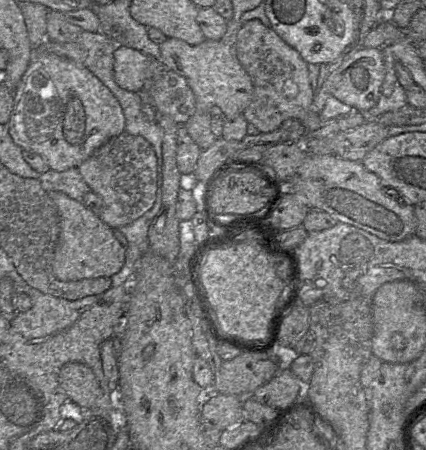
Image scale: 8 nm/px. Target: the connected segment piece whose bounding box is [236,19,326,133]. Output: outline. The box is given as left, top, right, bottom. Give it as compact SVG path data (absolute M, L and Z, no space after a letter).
M258 19L244 23L238 33L236 54L253 82L253 97L243 112L248 124L261 133L280 128L288 119L300 121L308 132L326 124L318 113L312 111L313 88L307 63L271 27L266 27Z

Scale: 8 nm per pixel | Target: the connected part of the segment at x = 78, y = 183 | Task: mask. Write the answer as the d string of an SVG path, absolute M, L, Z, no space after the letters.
M76 167L65 171L50 169L40 175L39 181L46 191L60 191L78 201L82 201L84 195L91 191Z

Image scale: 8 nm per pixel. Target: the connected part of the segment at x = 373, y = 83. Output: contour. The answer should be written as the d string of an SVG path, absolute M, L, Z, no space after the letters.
M362 47L351 55L346 55L342 64L327 80L327 90L340 102L365 112L374 107L380 98L381 85L386 75L386 67L381 49Z

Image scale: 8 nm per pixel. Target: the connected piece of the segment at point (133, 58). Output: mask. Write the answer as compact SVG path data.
M121 45L113 59L114 79L121 88L139 93L151 80L151 59L144 53Z

